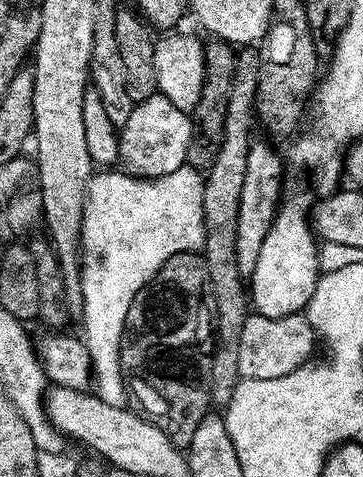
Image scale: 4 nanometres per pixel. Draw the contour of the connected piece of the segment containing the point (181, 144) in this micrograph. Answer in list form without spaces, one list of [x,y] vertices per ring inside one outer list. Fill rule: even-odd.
[[[157,94],[140,104],[132,105],[130,118],[126,118],[118,135],[119,163],[131,175],[141,178],[165,176],[174,174],[174,170],[181,168],[187,161],[188,147],[194,135],[194,120],[189,113],[178,110],[178,106],[170,102],[170,98]]]

